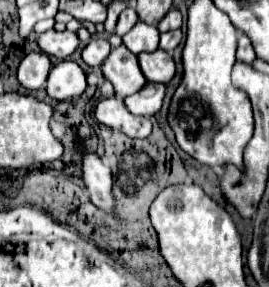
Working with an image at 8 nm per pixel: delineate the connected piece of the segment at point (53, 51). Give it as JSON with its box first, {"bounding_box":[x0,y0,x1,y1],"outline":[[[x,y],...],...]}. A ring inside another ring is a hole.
{"bounding_box":[36,28,78,60],"outline":[[[54,28],[52,30],[46,30],[44,34],[40,34],[36,38],[40,50],[48,56],[56,56],[60,60],[68,58],[76,48],[78,48],[78,36],[76,32],[70,32],[70,30],[64,30],[64,32],[56,32]]]}

